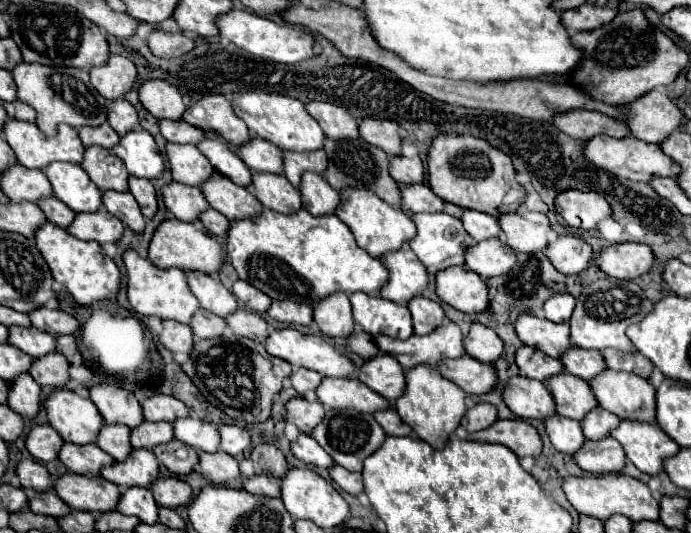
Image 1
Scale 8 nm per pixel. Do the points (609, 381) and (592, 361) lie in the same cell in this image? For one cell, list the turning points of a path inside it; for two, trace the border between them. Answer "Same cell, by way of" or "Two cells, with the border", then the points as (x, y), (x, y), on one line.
Two cells, with the border (590, 383), (594, 378), (599, 377), (599, 375), (602, 374), (604, 370), (608, 369)

